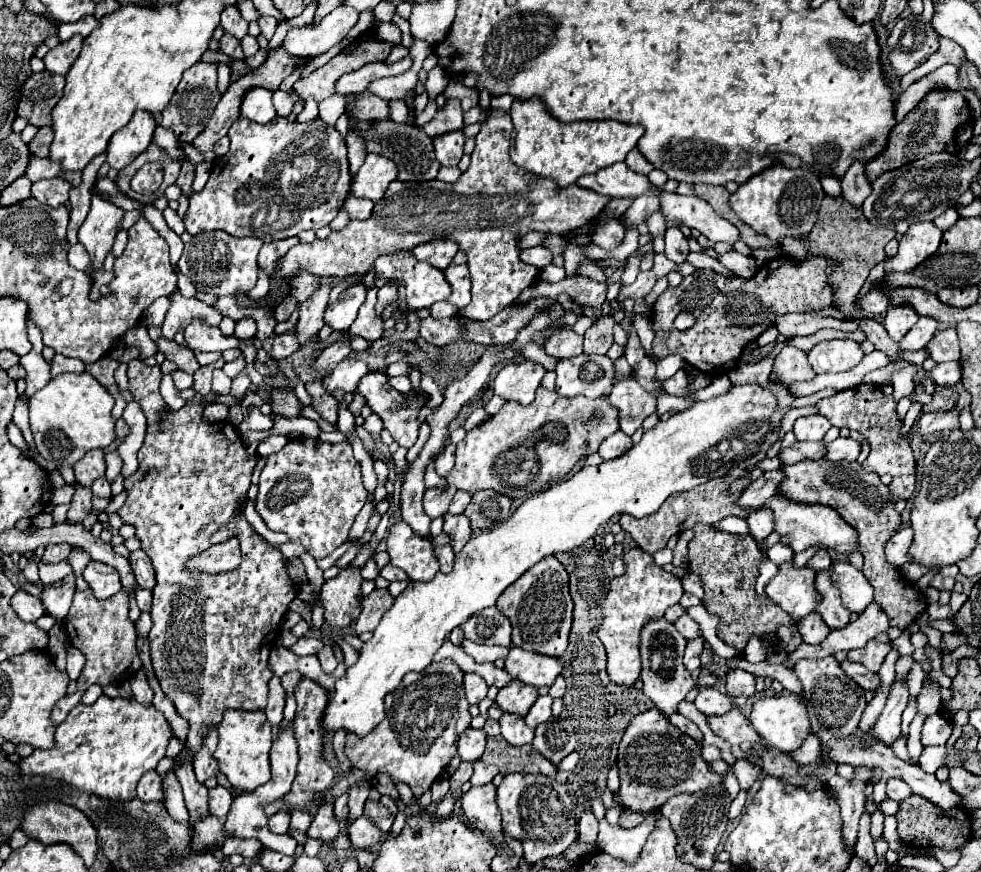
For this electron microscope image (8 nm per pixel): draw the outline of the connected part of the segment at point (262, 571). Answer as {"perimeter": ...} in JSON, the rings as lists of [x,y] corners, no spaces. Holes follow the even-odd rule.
{"perimeter":[[[140,359],[128,363],[128,389],[148,419],[148,431],[144,445],[138,451],[140,467],[132,477],[124,479],[128,499],[122,509],[118,509],[118,515],[124,523],[136,527],[136,537],[142,541],[142,551],[146,551],[154,563],[156,587],[152,589],[154,601],[150,611],[154,625],[148,635],[152,667],[162,691],[174,703],[178,715],[184,717],[190,725],[184,749],[174,759],[174,767],[168,771],[174,773],[178,769],[180,757],[186,753],[194,755],[202,749],[208,731],[218,727],[226,709],[266,709],[268,681],[272,677],[272,671],[268,669],[268,653],[278,635],[278,623],[286,615],[288,603],[298,595],[298,587],[286,575],[282,553],[276,547],[264,543],[264,539],[248,525],[248,521],[236,513],[238,499],[246,499],[256,457],[246,453],[246,447],[232,423],[202,423],[204,405],[196,403],[194,399],[190,399],[180,411],[170,411],[164,419],[160,419],[158,411],[164,409],[164,401],[158,391],[160,377],[162,375],[158,365],[148,367]],[[234,535],[240,539],[242,549],[242,565],[238,569],[216,577],[184,573],[184,563],[190,555],[196,555],[214,543],[224,543]]]}

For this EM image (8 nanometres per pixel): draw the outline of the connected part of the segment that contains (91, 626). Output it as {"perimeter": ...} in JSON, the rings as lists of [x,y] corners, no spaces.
{"perimeter":[[[76,591],[70,613],[64,619],[64,627],[66,627],[70,643],[84,653],[86,663],[82,667],[80,677],[76,679],[78,691],[74,695],[62,697],[50,713],[50,719],[56,725],[60,725],[66,719],[66,715],[70,713],[70,709],[78,705],[78,701],[82,699],[84,691],[90,685],[94,685],[94,683],[102,685],[102,687],[114,685],[114,683],[118,685],[130,675],[128,671],[142,669],[142,661],[140,661],[138,649],[136,649],[136,629],[134,629],[134,623],[130,621],[130,617],[128,617],[128,611],[130,611],[130,595],[126,591],[118,591],[116,595],[112,595],[106,601],[98,601],[88,591],[84,591],[84,593]]]}

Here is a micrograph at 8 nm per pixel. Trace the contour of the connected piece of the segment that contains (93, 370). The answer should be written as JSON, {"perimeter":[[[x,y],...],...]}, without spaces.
{"perimeter":[[[104,357],[104,359],[98,359],[96,363],[92,363],[92,365],[86,365],[86,371],[94,377],[94,379],[98,379],[100,381],[100,385],[104,385],[112,395],[114,395],[114,399],[116,399],[116,409],[114,409],[114,417],[116,419],[120,419],[122,417],[122,411],[124,411],[124,407],[126,407],[126,401],[122,399],[122,395],[120,395],[120,389],[118,389],[118,385],[116,385],[116,381],[114,381],[114,371],[118,369],[118,361],[114,361],[112,357]]]}

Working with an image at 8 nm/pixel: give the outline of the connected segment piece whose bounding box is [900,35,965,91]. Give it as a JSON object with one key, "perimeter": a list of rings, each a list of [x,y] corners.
{"perimeter":[[[939,37],[939,49],[927,59],[925,63],[913,69],[901,78],[900,87],[905,91],[912,83],[920,80],[929,72],[938,67],[951,63],[958,68],[958,65],[965,59],[964,50],[956,42],[946,37]]]}

